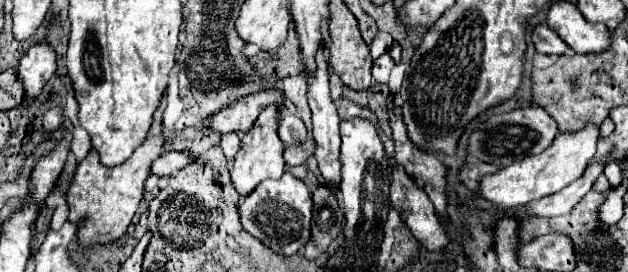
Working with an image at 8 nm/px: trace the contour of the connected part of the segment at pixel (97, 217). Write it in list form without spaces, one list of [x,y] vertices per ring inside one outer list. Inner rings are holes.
[[[166,94],[162,96],[162,102],[158,106],[158,110],[154,112],[154,122],[152,128],[148,132],[148,142],[144,142],[130,160],[126,160],[122,166],[114,166],[108,168],[100,162],[100,156],[96,150],[90,150],[90,154],[78,164],[76,174],[72,178],[72,184],[66,192],[66,202],[70,206],[70,216],[68,220],[82,220],[82,228],[78,228],[78,238],[80,238],[80,246],[90,246],[92,242],[110,242],[120,238],[140,200],[144,194],[144,180],[150,176],[150,168],[154,164],[154,160],[160,156],[160,150],[164,146],[164,136],[162,136],[162,112],[166,108]]]

